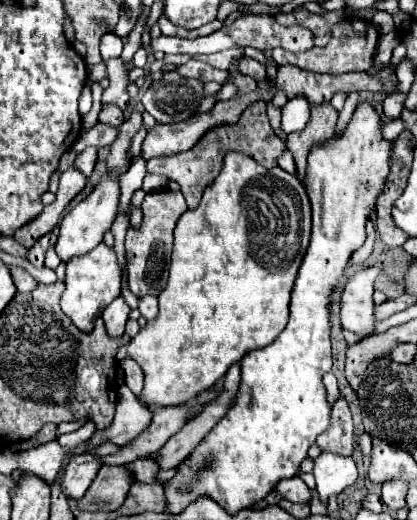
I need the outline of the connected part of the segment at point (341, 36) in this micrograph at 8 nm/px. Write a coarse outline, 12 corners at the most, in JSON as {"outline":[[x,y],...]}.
{"outline":[[345,18],[327,46],[273,48],[279,66],[339,76],[369,70],[377,46],[373,22]]}

